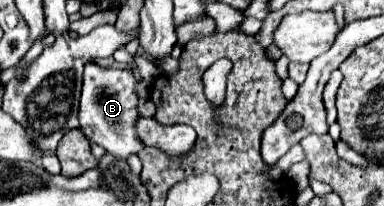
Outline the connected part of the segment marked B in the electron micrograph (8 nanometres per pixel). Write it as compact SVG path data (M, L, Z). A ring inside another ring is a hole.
M92 60L86 62L78 112L82 132L112 156L128 160L132 154L138 154L144 148L142 140L136 134L136 122L140 118L138 102L140 98L148 98L150 92L152 84L138 80L132 68L104 68Z

